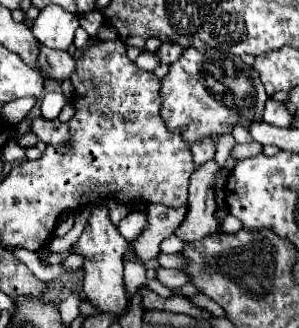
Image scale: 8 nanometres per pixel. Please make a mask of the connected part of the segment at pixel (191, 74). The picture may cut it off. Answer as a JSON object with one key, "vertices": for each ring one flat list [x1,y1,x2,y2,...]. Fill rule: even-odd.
{"vertices":[[194,47,186,49,180,55,180,59,170,65,168,75,162,79,160,95,162,95,162,111,160,113,162,113,166,127,172,133,180,133,184,137,184,141,188,141,190,145,194,141,202,141,204,137,218,139,222,135,230,135,234,125,240,123,240,115,254,115,258,119,258,115,262,115,264,103,268,99,264,85,258,77,258,71,252,69,250,65,246,65,238,55,220,53,216,49,208,49,208,51,200,53]]}

